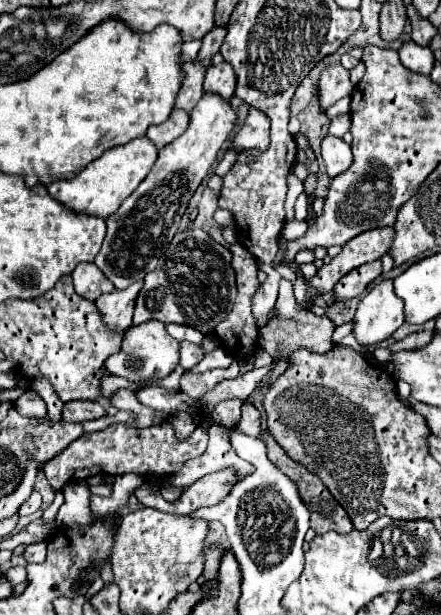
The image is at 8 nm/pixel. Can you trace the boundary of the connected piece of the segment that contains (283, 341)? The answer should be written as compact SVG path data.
M282 279L279 284L278 302L276 302L276 310L280 314L280 322L272 322L272 324L266 324L263 328L259 329L259 344L263 349L267 350L269 354L272 354L274 358L278 356L280 352L280 364L278 368L274 370L274 378L278 378L286 366L288 366L288 358L294 350L298 348L308 348L312 352L328 352L334 344L332 344L332 334L336 330L334 322L328 318L328 316L316 316L312 312L304 312L304 310L298 310L296 308L296 302L294 302L293 285L291 282Z

